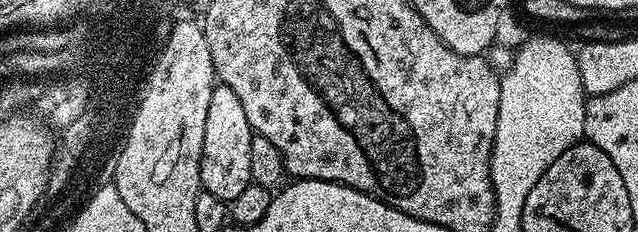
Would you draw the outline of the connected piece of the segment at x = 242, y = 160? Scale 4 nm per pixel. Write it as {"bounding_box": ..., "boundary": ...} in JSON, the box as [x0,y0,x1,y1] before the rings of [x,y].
{"bounding_box":[200,83,252,202],"boundary":[[[221,83],[215,84],[208,103],[208,119],[204,119],[204,147],[200,163],[200,179],[203,190],[216,199],[230,202],[244,191],[244,187],[252,184],[252,132],[248,119],[244,115],[244,107],[240,107],[240,99],[236,99],[236,91]]]}

